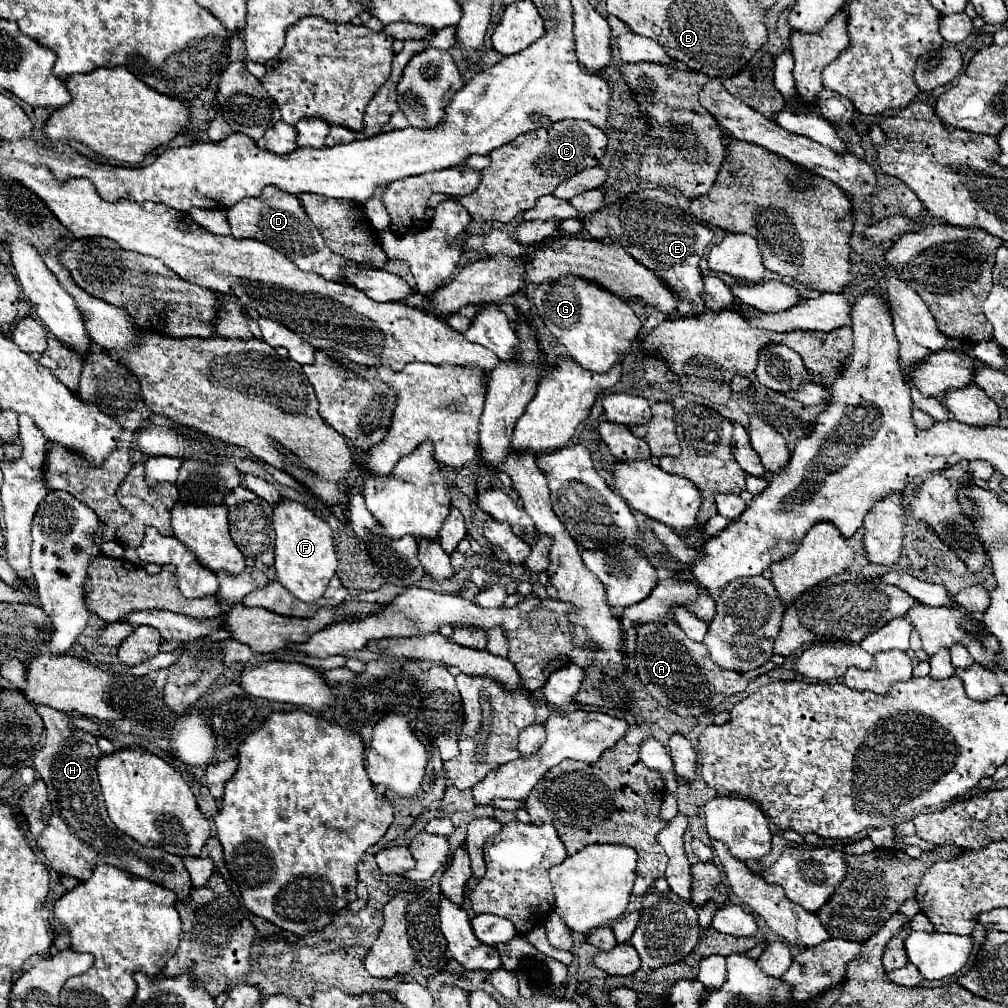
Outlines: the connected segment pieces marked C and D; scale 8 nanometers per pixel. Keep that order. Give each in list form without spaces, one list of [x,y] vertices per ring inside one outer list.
[[[561,120],[559,124],[549,124],[547,128],[537,128],[535,132],[527,132],[525,136],[519,136],[515,140],[511,140],[511,144],[503,144],[499,148],[495,148],[495,152],[489,154],[491,164],[487,168],[481,170],[481,182],[477,186],[477,190],[469,196],[451,197],[445,194],[433,194],[429,199],[427,212],[427,227],[431,225],[434,217],[434,211],[439,202],[447,199],[459,200],[471,214],[473,220],[499,220],[499,222],[511,222],[517,214],[525,212],[527,208],[533,208],[535,200],[539,196],[545,194],[553,194],[555,186],[561,184],[563,180],[567,180],[569,176],[597,166],[599,160],[603,158],[603,152],[607,148],[607,136],[603,130],[595,128],[593,124],[587,124],[585,120]]]
[[[267,186],[259,198],[243,198],[233,204],[233,208],[227,210],[227,220],[235,238],[253,238],[263,244],[269,244],[271,248],[277,248],[279,252],[287,254],[287,258],[291,258],[301,270],[321,274],[327,280],[343,282],[343,268],[347,264],[353,264],[351,260],[327,248],[323,236],[307,218],[297,196],[287,194],[275,186]]]

